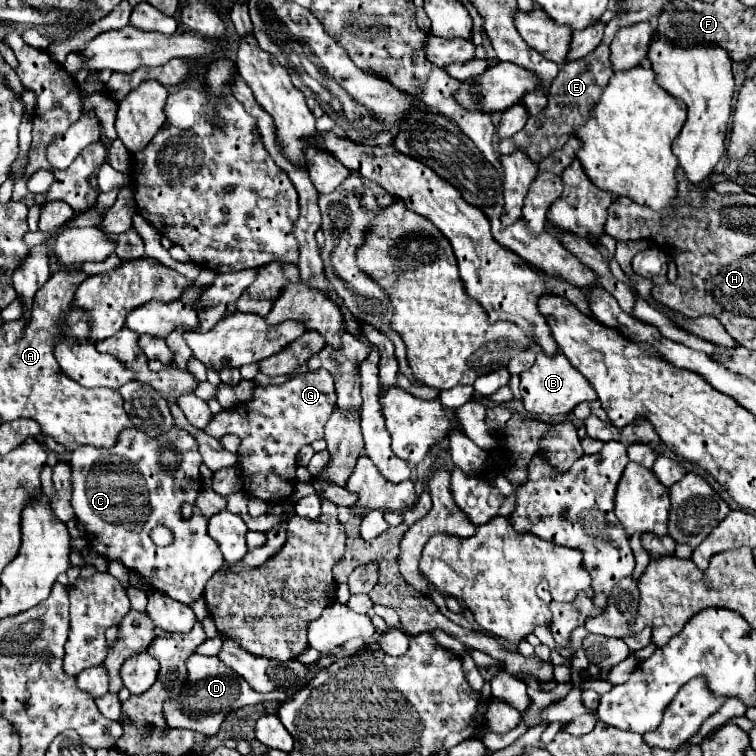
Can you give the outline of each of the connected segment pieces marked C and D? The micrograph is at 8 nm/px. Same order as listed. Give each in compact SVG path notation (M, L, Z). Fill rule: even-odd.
M172 426L168 436L164 434L156 440L140 430L124 430L118 444L110 450L80 446L70 454L72 506L76 518L90 532L88 536L94 538L90 540L90 552L110 562L122 562L128 570L146 578L150 588L182 604L198 600L210 576L224 566L220 548L208 536L208 518L196 506L202 482L198 480L198 464L194 458L202 458L196 438L178 426ZM166 442L172 442L184 458L176 472L164 472L158 466L160 446ZM184 504L192 510L184 510ZM158 524L170 528L174 534L174 542L166 548L158 548L150 540L150 530Z
M192 654L186 662L186 670L188 670L188 678L182 688L182 694L178 698L170 698L164 702L164 716L166 716L168 728L190 728L196 732L204 732L210 738L218 734L220 724L230 712L248 704L264 702L264 700L275 699L284 702L288 699L288 694L281 690L274 690L267 694L252 690L248 682L244 682L244 678L240 678L232 668L224 666L216 656Z

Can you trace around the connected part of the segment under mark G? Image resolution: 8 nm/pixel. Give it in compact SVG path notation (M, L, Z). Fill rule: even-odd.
M326 370L306 372L306 374L292 376L292 380L284 382L282 386L256 388L252 402L248 402L244 408L222 410L212 418L212 422L204 428L204 432L212 438L222 438L226 434L240 436L242 444L238 450L238 466L244 470L244 492L250 498L260 498L264 502L284 502L290 498L296 484L298 450L304 444L312 444L314 440L322 438L324 424L334 408L336 408L336 390L334 390L332 376Z

